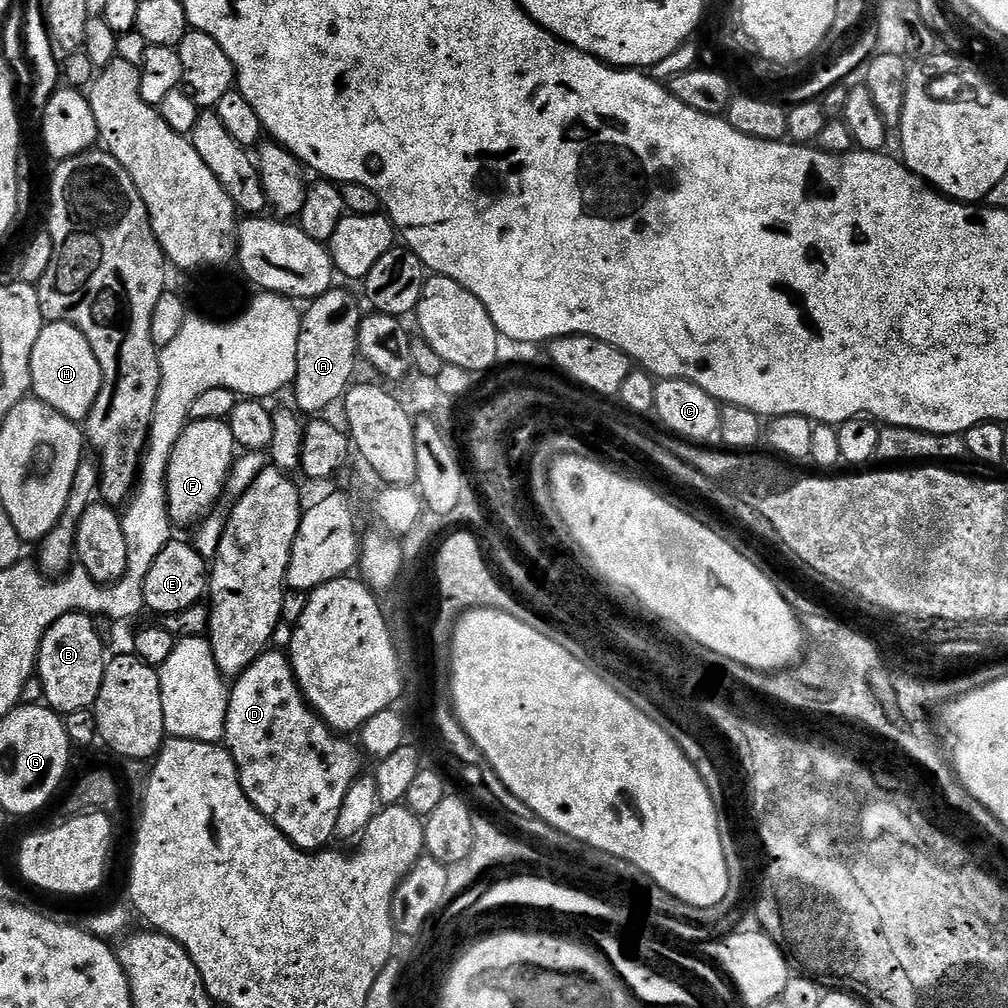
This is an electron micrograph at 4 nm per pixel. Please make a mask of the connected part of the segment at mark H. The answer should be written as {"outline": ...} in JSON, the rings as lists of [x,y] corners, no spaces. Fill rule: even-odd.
{"outline":[[[45,323],[38,342],[34,342],[30,374],[35,399],[77,422],[87,420],[98,390],[102,390],[102,366],[98,366],[98,358],[94,358],[94,350],[90,350],[90,342],[86,342],[82,330],[69,324]]]}

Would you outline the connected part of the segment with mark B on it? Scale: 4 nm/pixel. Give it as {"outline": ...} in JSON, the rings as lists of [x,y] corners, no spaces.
{"outline":[[[71,612],[46,630],[46,634],[40,643],[38,658],[36,659],[35,675],[40,677],[42,690],[44,691],[43,703],[57,714],[67,714],[78,710],[89,710],[95,705],[98,698],[98,690],[102,690],[102,678],[104,677],[104,656],[105,637],[98,634],[96,621],[87,612]]]}

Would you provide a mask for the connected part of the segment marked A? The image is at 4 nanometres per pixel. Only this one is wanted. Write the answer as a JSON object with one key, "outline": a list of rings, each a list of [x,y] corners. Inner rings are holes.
{"outline":[[[333,286],[329,292],[317,296],[307,305],[302,316],[298,338],[298,370],[296,371],[295,407],[301,413],[324,414],[332,403],[343,401],[344,393],[353,383],[356,360],[360,351],[361,301],[351,296],[346,289]]]}

